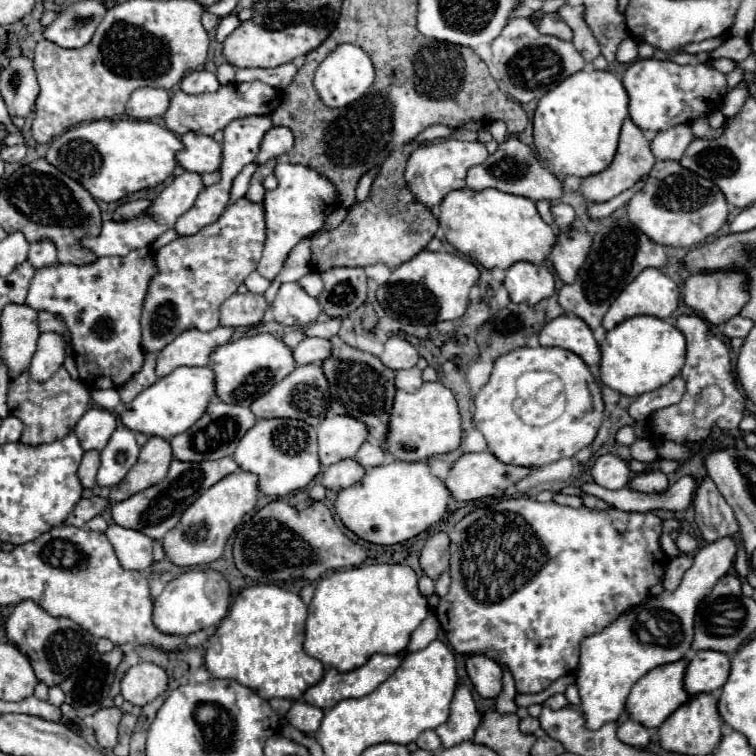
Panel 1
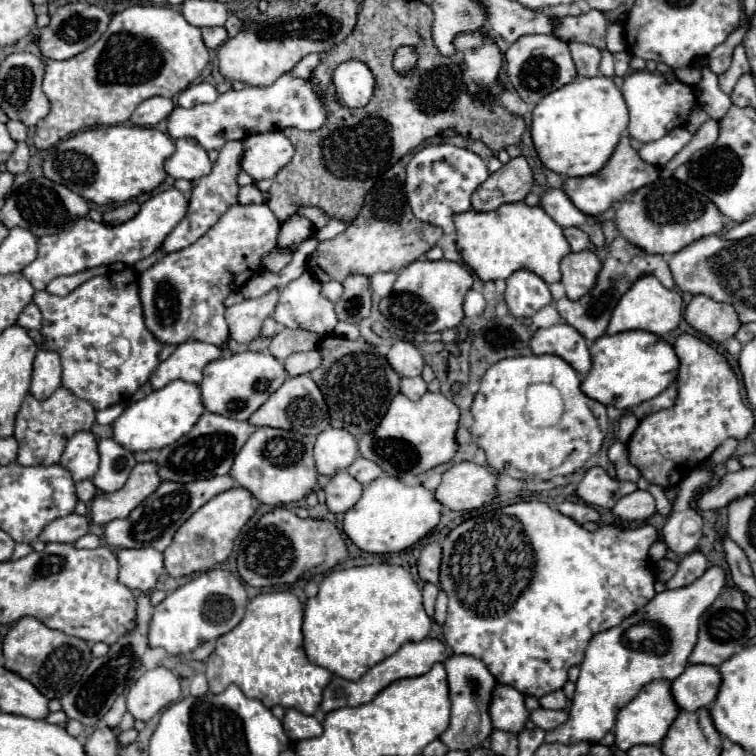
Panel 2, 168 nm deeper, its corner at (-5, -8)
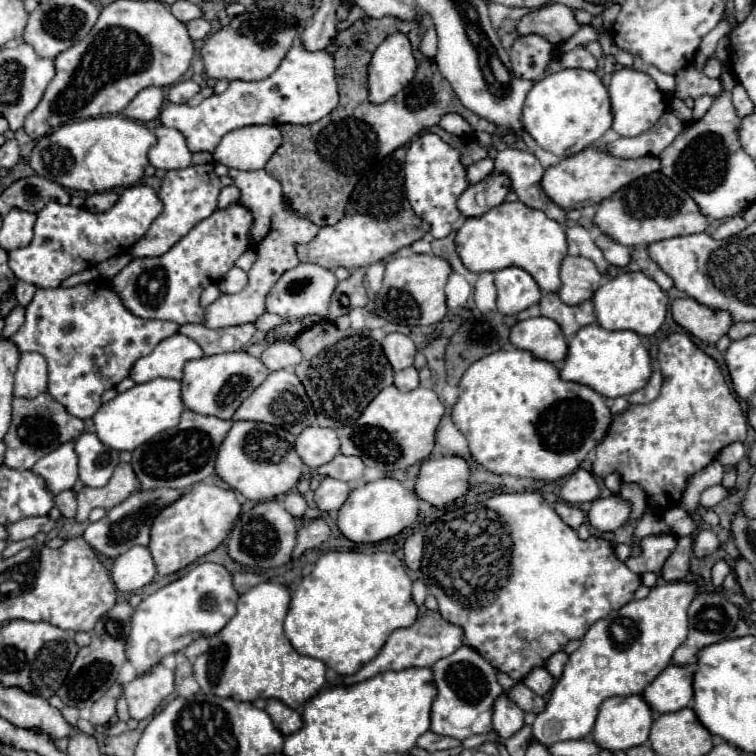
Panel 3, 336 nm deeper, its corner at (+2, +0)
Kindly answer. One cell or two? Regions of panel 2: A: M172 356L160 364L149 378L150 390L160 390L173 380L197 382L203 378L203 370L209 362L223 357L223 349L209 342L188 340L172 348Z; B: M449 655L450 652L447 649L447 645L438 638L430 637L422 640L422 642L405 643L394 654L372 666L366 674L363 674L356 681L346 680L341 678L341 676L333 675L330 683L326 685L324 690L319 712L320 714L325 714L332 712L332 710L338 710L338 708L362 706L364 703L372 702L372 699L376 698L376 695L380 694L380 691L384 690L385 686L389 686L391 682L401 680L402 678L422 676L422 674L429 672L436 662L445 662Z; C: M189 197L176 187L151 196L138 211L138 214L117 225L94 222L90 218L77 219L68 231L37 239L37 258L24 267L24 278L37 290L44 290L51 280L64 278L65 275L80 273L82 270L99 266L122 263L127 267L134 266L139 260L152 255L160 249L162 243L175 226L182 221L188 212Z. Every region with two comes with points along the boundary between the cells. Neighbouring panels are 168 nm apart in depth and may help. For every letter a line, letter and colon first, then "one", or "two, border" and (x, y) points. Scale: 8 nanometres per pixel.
A: one
B: one
C: one

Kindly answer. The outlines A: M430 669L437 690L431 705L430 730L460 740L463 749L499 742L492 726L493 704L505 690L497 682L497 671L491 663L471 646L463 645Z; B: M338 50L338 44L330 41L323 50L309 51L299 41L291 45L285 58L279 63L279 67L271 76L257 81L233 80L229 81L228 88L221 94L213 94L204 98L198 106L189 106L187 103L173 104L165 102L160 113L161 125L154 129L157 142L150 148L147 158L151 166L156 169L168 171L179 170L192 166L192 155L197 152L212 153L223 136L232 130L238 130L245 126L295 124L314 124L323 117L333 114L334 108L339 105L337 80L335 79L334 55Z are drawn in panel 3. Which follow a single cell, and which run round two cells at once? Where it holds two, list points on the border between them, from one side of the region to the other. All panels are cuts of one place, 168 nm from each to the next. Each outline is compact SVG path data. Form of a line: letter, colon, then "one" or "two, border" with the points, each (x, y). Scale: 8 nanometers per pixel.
A: two, border (493, 731), (469, 735), (461, 741)
B: two, border (161, 124), (174, 127), (182, 135), (186, 146), (192, 154)

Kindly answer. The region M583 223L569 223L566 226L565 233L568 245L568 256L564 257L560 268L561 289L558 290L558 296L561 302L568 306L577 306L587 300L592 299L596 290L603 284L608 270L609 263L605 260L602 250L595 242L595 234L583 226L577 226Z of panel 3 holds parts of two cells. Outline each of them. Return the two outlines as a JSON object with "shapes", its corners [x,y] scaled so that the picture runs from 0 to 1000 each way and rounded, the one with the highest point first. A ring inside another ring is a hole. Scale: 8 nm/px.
{"shapes":[[[[753,295],[749,299],[747,308],[751,324],[751,337],[769,339],[770,341],[779,341],[786,347],[790,356],[798,366],[804,364],[807,354],[806,348],[800,344],[796,331],[792,329],[787,320],[787,310],[782,312],[782,307],[771,299],[763,299],[771,295]]],[[[747,339],[741,354],[742,382],[738,392],[751,405],[763,405],[783,396],[799,366],[779,341]]]]}

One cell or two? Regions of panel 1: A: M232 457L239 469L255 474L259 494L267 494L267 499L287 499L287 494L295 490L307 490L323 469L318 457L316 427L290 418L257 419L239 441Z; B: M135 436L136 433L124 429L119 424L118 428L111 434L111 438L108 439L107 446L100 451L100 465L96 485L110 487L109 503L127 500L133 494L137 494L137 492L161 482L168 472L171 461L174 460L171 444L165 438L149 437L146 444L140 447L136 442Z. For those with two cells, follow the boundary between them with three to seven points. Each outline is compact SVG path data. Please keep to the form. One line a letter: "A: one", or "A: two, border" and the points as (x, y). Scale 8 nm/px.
A: one
B: two, border (140, 447), (136, 462), (115, 485), (110, 487)

